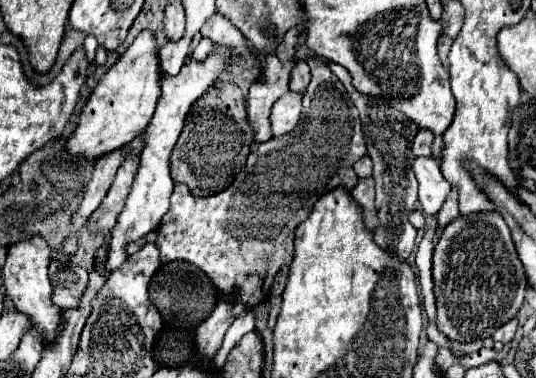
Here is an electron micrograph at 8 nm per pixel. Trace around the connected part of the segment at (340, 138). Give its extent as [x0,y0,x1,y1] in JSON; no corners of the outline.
[156,56,366,308]

